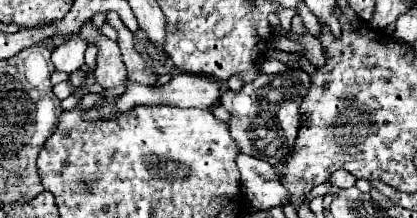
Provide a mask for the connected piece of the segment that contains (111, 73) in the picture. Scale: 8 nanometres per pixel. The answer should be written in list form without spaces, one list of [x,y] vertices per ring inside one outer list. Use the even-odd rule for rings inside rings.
[[[88,23],[78,35],[86,37],[90,45],[98,47],[98,63],[94,69],[94,79],[98,81],[98,85],[106,87],[114,87],[122,81],[126,81],[126,67],[120,59],[120,51],[116,41],[110,41],[108,37],[104,37],[98,29],[92,27],[92,23]]]

